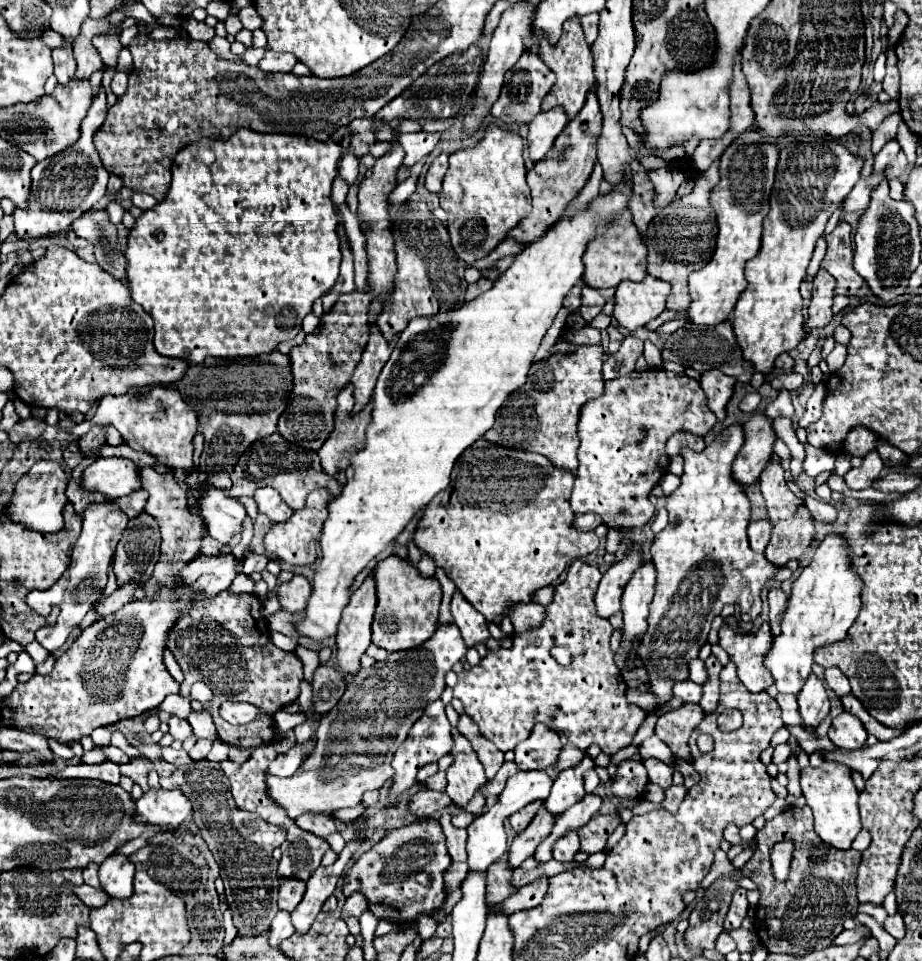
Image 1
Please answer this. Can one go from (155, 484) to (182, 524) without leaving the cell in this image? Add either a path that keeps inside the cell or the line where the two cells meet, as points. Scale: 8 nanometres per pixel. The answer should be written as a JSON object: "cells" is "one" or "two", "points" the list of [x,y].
{"cells":"one","points":[[165,505]]}

